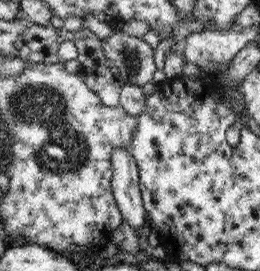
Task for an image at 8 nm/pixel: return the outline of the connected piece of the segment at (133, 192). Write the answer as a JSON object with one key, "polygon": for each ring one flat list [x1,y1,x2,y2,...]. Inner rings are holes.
{"polygon":[[116,147,112,151,111,188,123,221,139,231,146,223,146,210,143,206,139,184,139,171,130,150]]}

